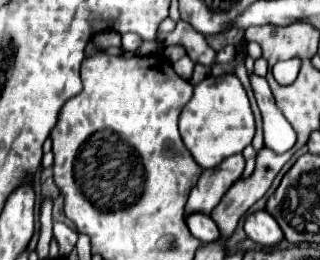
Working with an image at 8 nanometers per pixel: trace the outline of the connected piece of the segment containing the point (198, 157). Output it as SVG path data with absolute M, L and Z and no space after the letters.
M208 75L206 79L202 79L198 85L194 85L194 95L184 105L180 115L180 135L184 147L190 151L190 155L202 169L212 169L220 165L226 157L242 153L242 149L252 143L254 131L256 125L250 101L246 89L242 87L236 75Z

